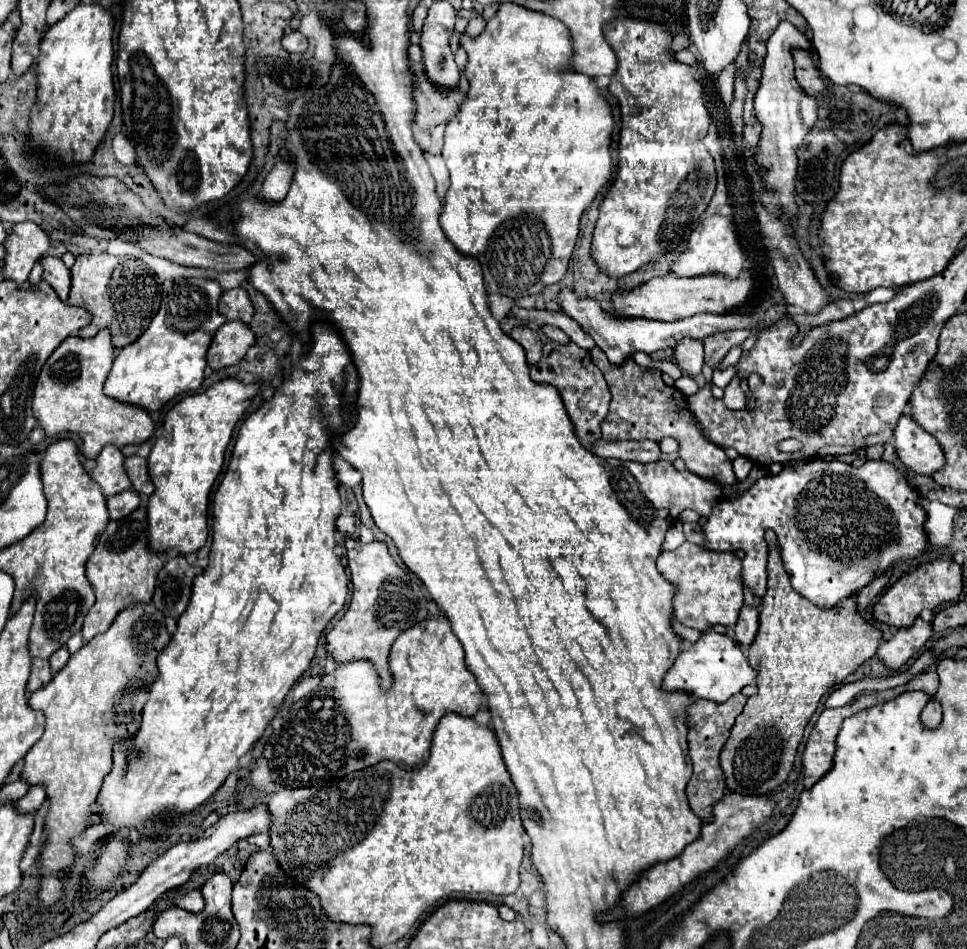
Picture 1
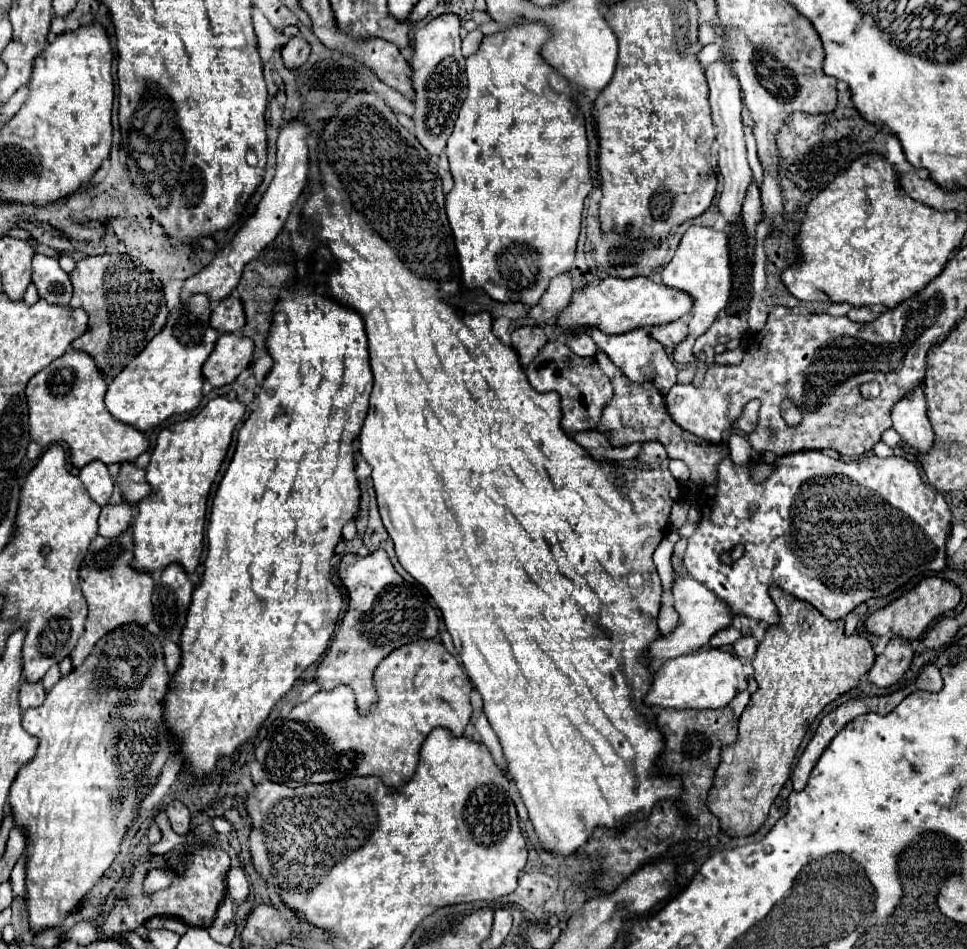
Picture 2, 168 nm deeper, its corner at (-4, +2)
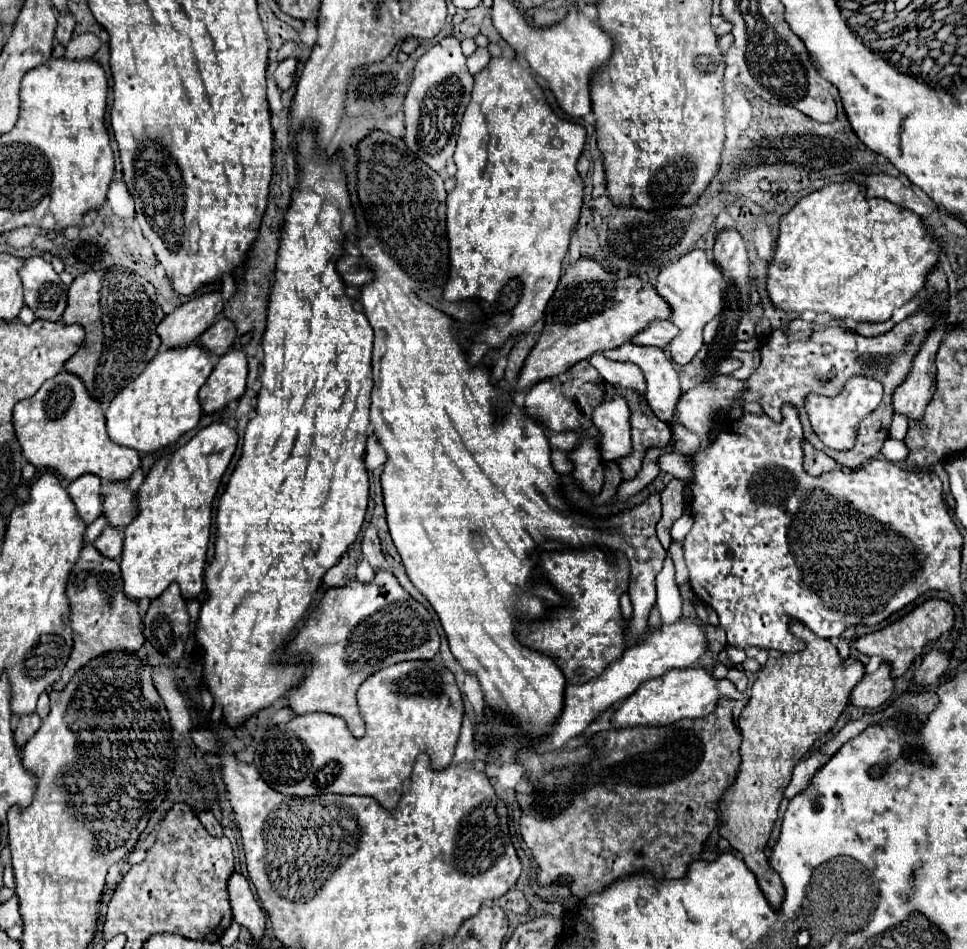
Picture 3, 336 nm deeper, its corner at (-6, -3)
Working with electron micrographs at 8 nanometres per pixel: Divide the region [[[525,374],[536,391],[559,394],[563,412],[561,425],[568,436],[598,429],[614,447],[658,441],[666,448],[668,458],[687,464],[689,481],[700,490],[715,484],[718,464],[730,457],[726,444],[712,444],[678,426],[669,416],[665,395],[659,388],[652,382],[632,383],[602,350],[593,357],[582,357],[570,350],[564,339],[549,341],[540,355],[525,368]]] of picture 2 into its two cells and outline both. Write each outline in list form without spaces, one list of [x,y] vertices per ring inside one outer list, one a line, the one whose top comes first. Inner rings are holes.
[[[564,339],[549,341],[540,355],[525,368],[525,374],[536,391],[559,394],[563,412],[561,425],[570,437],[596,430],[606,404],[614,397],[611,380],[602,372],[598,362],[593,357],[576,355],[566,346]]]
[[[598,350],[593,358],[600,365],[602,372],[611,380],[614,389],[614,397],[606,404],[602,418],[598,421],[598,431],[603,432],[614,447],[658,441],[666,448],[668,458],[682,460],[687,464],[690,469],[689,481],[693,482],[698,489],[714,485],[717,480],[718,464],[730,457],[728,446],[726,444],[712,444],[678,426],[669,416],[665,395],[660,393],[659,388],[656,388],[654,383],[632,383],[618,367],[615,367],[602,350]]]

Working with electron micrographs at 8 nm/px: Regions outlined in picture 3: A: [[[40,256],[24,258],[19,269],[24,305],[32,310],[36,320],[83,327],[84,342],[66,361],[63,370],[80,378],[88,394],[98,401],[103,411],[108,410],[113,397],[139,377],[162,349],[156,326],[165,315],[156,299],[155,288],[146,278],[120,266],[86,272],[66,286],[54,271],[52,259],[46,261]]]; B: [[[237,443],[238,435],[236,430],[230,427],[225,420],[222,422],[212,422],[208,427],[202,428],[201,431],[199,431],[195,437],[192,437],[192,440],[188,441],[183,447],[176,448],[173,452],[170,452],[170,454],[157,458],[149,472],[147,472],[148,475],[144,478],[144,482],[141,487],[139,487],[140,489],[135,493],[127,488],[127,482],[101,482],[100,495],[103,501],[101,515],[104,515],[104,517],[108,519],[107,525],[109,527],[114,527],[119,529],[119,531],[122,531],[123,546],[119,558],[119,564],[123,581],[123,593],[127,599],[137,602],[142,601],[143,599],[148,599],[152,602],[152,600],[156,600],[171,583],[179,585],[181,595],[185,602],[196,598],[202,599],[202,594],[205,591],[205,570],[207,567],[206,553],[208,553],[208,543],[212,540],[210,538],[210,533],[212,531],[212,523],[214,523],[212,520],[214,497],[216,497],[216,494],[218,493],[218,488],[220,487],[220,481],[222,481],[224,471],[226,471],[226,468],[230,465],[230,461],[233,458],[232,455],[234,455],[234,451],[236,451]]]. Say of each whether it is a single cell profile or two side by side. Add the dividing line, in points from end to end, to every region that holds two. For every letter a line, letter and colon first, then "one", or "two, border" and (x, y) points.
A: two, border (69, 286), (67, 288), (66, 305), (61, 314), (61, 321)
B: two, border (135, 493), (134, 506), (136, 514), (122, 531)

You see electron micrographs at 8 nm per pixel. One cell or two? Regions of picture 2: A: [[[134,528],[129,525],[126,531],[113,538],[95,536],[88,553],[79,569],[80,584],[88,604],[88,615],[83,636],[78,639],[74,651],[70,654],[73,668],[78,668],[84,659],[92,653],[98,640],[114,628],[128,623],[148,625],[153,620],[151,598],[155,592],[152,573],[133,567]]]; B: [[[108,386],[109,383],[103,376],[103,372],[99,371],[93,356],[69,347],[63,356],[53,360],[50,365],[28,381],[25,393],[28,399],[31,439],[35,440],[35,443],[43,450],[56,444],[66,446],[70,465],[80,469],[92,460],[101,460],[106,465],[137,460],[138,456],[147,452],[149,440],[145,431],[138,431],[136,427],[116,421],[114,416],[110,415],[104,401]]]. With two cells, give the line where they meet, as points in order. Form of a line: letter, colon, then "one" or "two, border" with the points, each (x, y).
A: one
B: one

